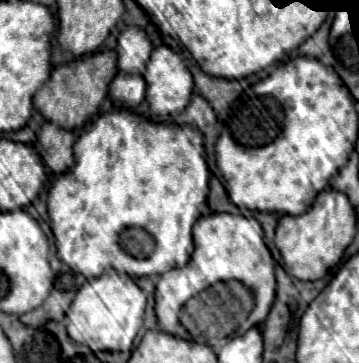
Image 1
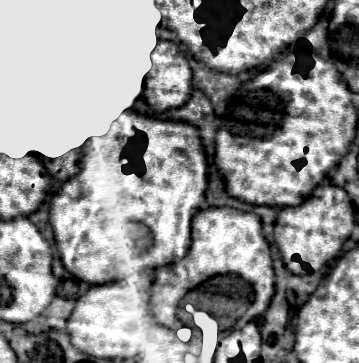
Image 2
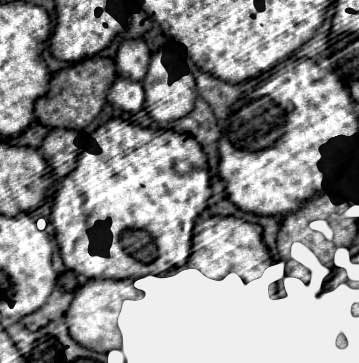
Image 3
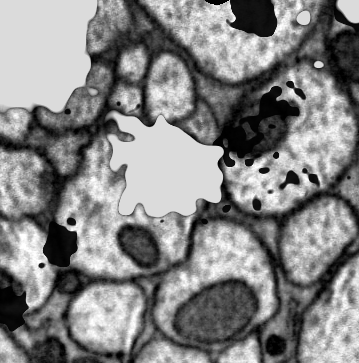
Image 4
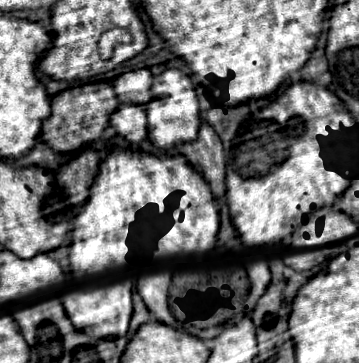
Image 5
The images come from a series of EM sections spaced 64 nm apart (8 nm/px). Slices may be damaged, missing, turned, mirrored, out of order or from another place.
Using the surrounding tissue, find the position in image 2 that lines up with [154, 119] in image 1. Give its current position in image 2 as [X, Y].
[152, 112]

